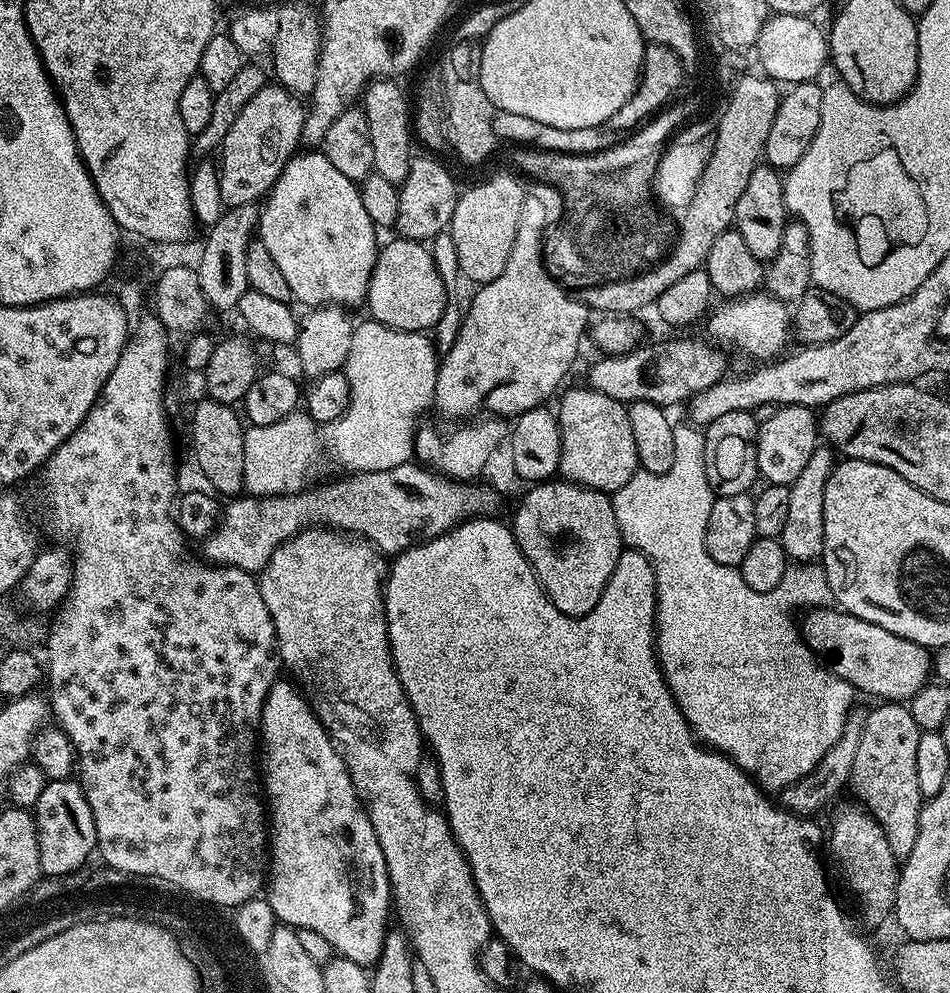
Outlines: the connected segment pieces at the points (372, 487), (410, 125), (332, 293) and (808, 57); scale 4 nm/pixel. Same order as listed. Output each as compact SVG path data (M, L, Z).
M409 462L402 466L394 466L394 470L370 470L369 472L353 472L351 474L344 474L341 480L332 480L329 484L324 485L322 488L311 488L311 486L305 487L303 490L292 493L291 496L250 496L247 494L241 494L235 498L229 499L227 503L223 505L222 515L218 527L205 536L202 541L202 547L204 547L204 553L202 553L203 559L209 564L223 564L226 568L237 568L238 570L246 570L253 574L259 574L264 571L265 565L268 564L269 557L272 556L277 546L284 542L289 537L296 535L304 530L306 527L311 527L313 524L319 524L323 527L333 530L339 530L345 534L351 534L356 538L363 538L372 545L373 548L379 550L381 553L399 554L405 552L406 549L411 548L413 544L417 542L423 542L425 540L433 540L435 536L440 536L444 532L449 532L451 528L455 528L457 524L462 524L466 520L473 518L492 518L497 515L496 512L500 508L500 496L491 488L488 484L480 484L481 482L465 482L462 480L454 480L447 476L440 475L439 472L433 472L431 468L427 466L421 466L416 462Z
M377 78L362 93L362 111L370 126L370 146L374 146L375 175L386 178L386 182L401 185L410 170L414 159L414 116L410 111L410 102L404 97L397 81L392 78Z
M304 151L293 155L284 165L282 174L273 182L272 191L263 201L264 209L261 207L258 212L258 239L264 243L266 250L270 250L275 264L282 269L293 301L301 300L308 304L304 306L363 305L378 251L378 229L372 223L370 214L366 214L366 206L362 206L361 189L357 181L334 170L330 158L326 158L323 151Z
M794 14L769 15L768 21L762 26L762 34L758 34L758 42L754 49L755 55L760 55L760 64L762 66L760 68L765 76L784 86L807 84L817 79L816 75L823 70L824 64L826 68L829 63L830 53L825 29L823 27L820 29L814 21L815 19L807 16L795 16Z

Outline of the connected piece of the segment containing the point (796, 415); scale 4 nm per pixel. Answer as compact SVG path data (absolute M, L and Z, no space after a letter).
M785 404L777 407L773 416L761 419L756 433L756 471L765 476L768 484L786 484L791 486L802 474L810 454L818 446L818 416L813 409L801 404Z

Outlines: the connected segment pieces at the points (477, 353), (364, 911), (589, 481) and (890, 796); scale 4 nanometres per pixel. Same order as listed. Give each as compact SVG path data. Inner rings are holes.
M532 182L525 187L518 234L514 234L514 246L510 258L506 258L506 270L489 284L475 289L472 305L456 332L456 341L449 346L445 356L443 353L436 370L434 408L449 416L452 422L464 422L481 414L491 414L496 418L521 416L526 410L541 407L552 395L555 397L556 387L567 378L580 352L580 339L583 336L585 339L589 331L590 309L554 279L544 265L545 233L553 225L561 223L560 215L565 215L565 212L564 199L554 185Z
M277 679L273 684L272 689L266 694L266 702L264 703L264 709L260 715L260 730L259 735L262 737L262 792L266 797L266 808L270 813L270 879L266 884L266 899L268 905L272 907L273 914L276 915L277 921L281 925L291 926L295 929L305 928L306 930L314 930L314 934L322 934L322 938L326 938L326 942L330 942L333 953L350 958L350 962L358 962L365 966L375 965L382 954L382 946L384 945L384 937L388 935L390 931L390 925L388 925L388 912L390 916L390 885L388 883L388 867L386 866L386 858L382 854L382 846L378 842L378 834L374 834L374 826L370 822L370 818L364 813L364 806L360 803L360 799L356 797L356 791L354 790L354 782L350 778L347 766L344 765L344 759L340 757L340 752L337 750L336 745L333 744L332 739L328 737L328 732L322 726L322 722L316 717L316 712L312 709L311 704L304 698L303 692L295 683L289 682L287 679Z
M587 386L572 388L562 396L560 408L555 409L560 424L559 475L573 484L609 494L626 486L640 463L627 407Z
M880 702L876 709L871 709L866 718L866 726L862 730L862 742L858 742L858 754L854 754L854 766L850 788L856 791L861 805L872 813L872 817L884 828L886 838L890 842L890 850L894 850L897 858L907 858L910 850L914 850L914 842L918 842L918 822L922 797L918 790L918 738L921 730L909 714L907 707L900 702Z

